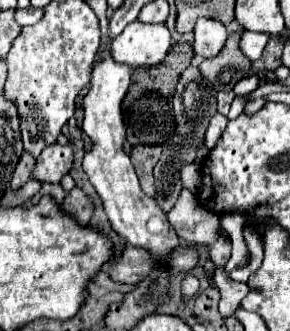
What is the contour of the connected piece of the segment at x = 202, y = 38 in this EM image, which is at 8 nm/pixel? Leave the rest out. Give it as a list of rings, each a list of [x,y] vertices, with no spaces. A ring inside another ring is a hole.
[[[200,18],[196,20],[196,28],[194,28],[194,54],[202,56],[202,58],[214,58],[220,48],[226,44],[228,32],[226,26],[220,24],[218,20],[212,18]]]

